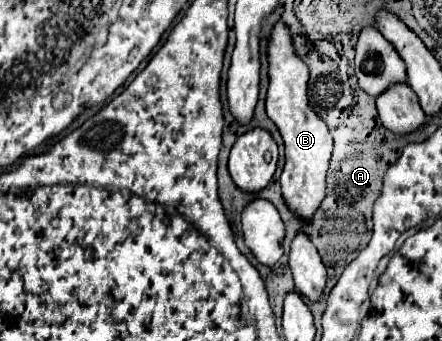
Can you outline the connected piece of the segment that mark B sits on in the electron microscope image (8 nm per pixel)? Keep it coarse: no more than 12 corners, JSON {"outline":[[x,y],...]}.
{"outline":[[289,29],[269,41],[267,115],[285,141],[281,191],[309,219],[333,139],[307,101]]}

